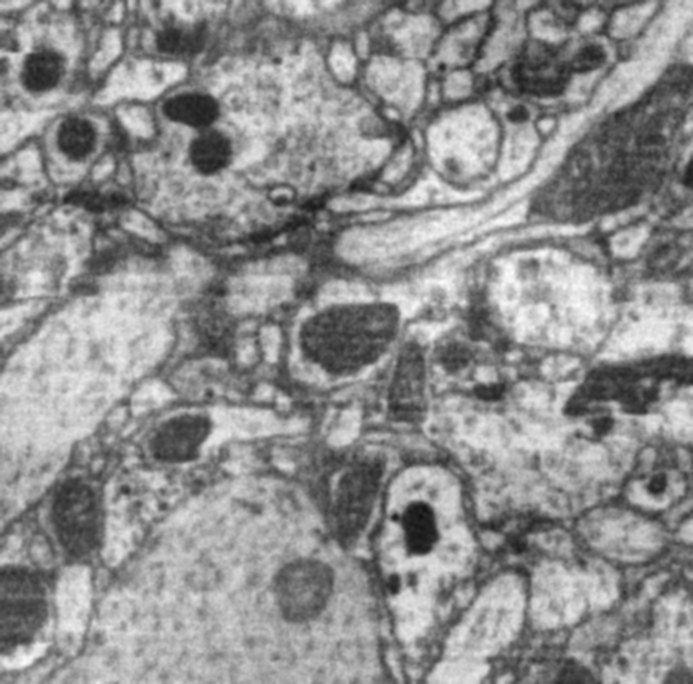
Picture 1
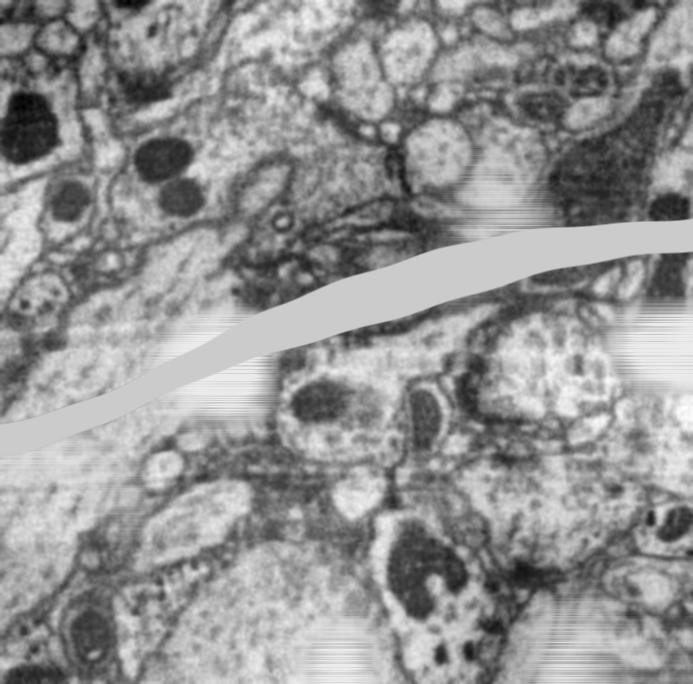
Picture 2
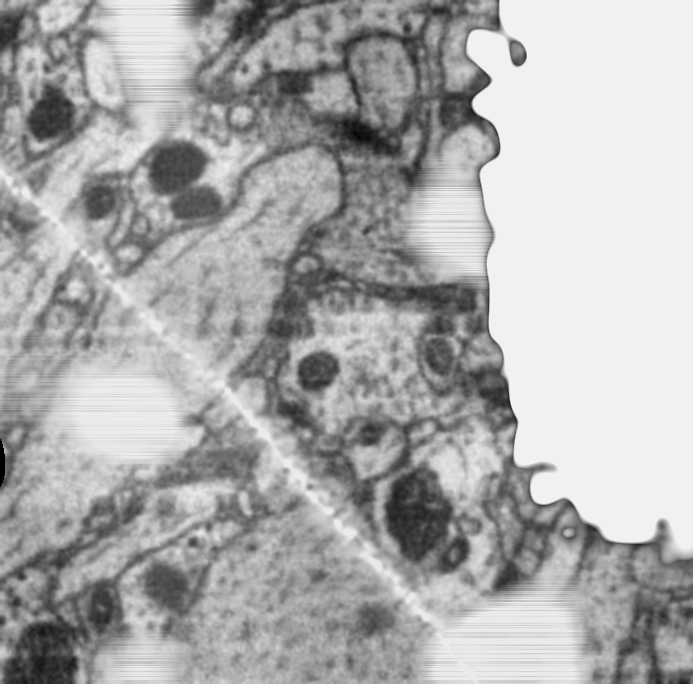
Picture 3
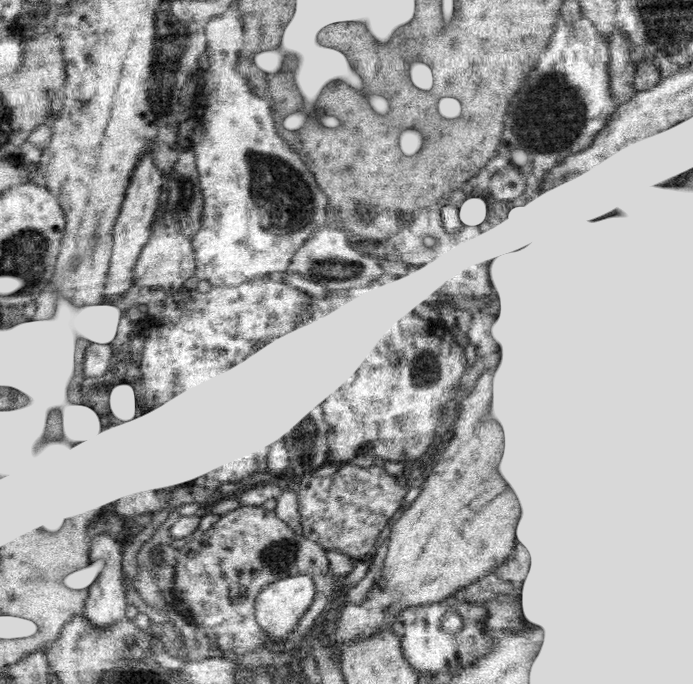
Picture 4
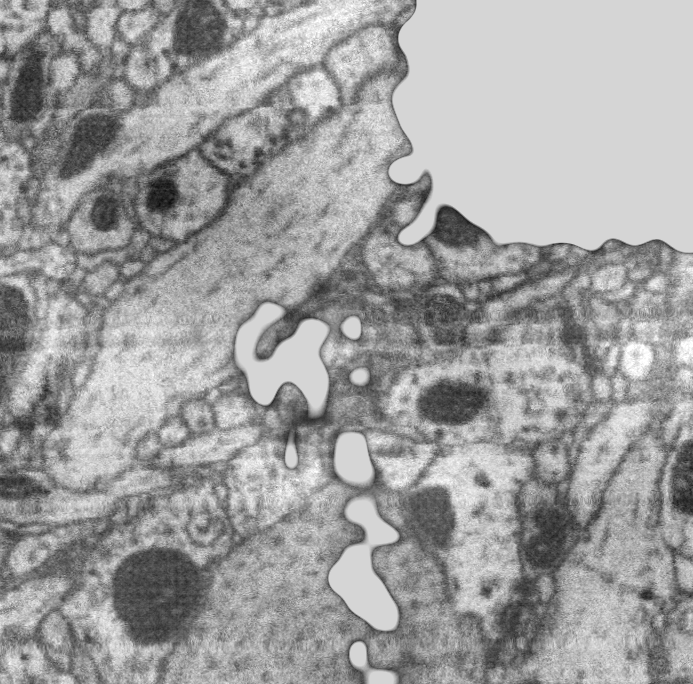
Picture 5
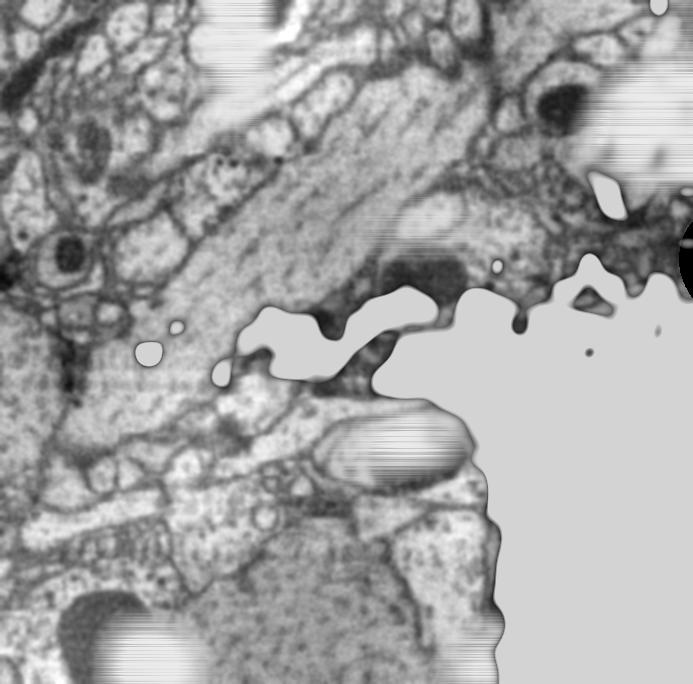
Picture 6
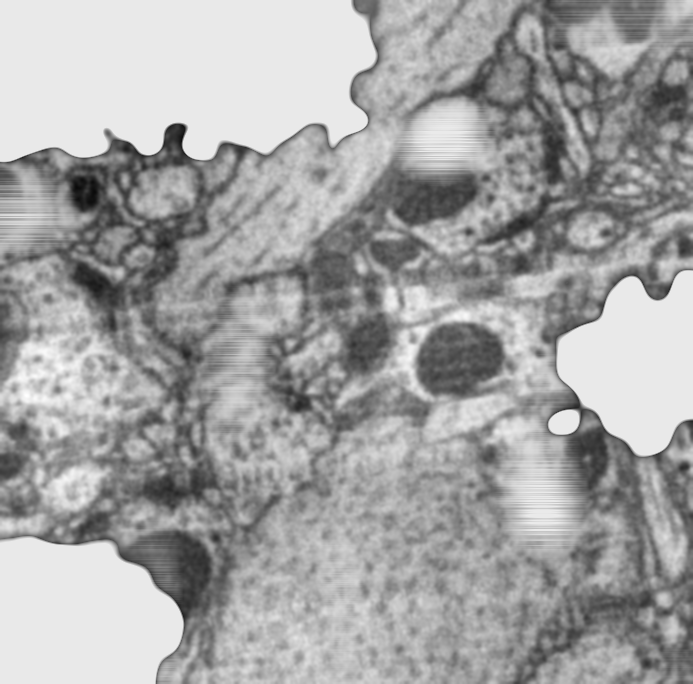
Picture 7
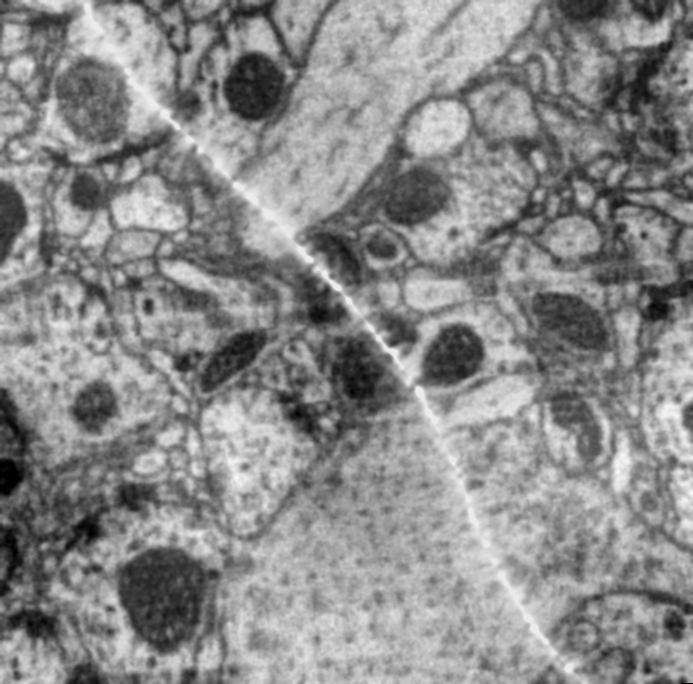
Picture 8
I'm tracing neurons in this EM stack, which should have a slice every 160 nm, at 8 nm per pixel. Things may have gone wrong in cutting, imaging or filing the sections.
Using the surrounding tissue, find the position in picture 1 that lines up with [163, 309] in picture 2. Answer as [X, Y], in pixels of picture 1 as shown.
[174, 268]

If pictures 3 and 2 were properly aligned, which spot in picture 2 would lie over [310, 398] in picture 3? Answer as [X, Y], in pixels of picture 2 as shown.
[297, 432]

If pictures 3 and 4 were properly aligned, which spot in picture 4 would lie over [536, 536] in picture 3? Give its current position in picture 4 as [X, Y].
[171, 182]

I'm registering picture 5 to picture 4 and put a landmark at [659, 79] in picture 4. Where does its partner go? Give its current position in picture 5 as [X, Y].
[48, 619]

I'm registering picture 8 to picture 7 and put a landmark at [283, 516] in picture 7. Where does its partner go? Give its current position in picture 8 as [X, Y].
[283, 521]

